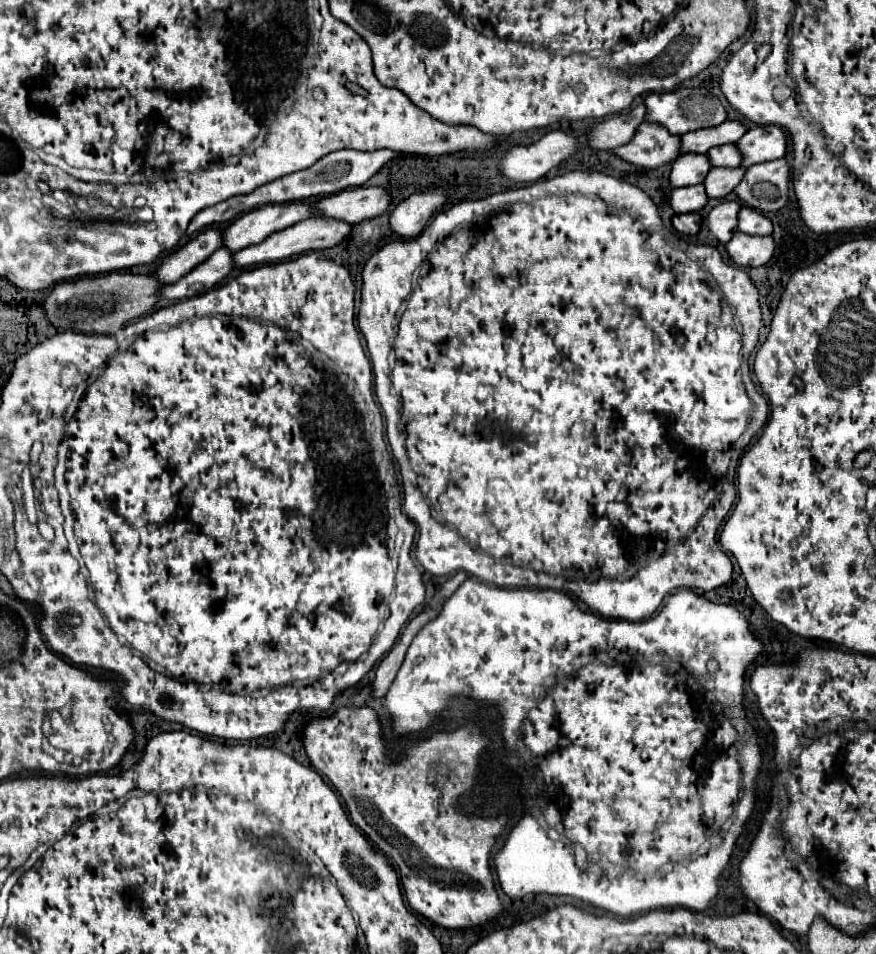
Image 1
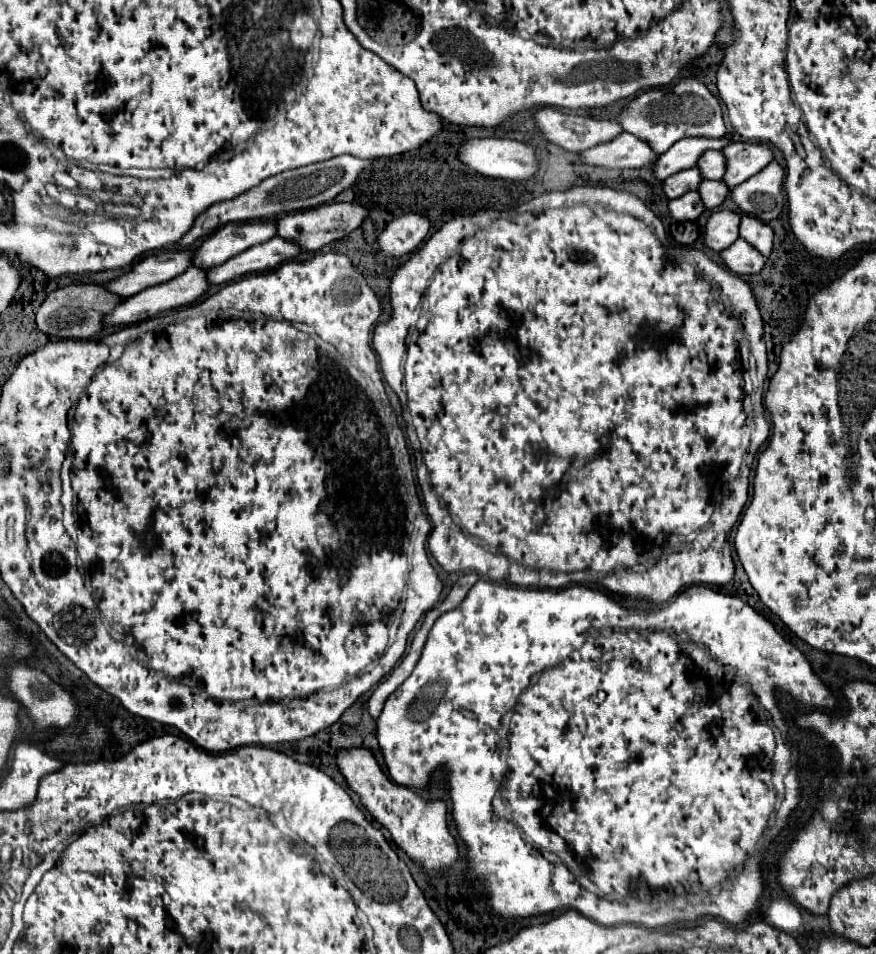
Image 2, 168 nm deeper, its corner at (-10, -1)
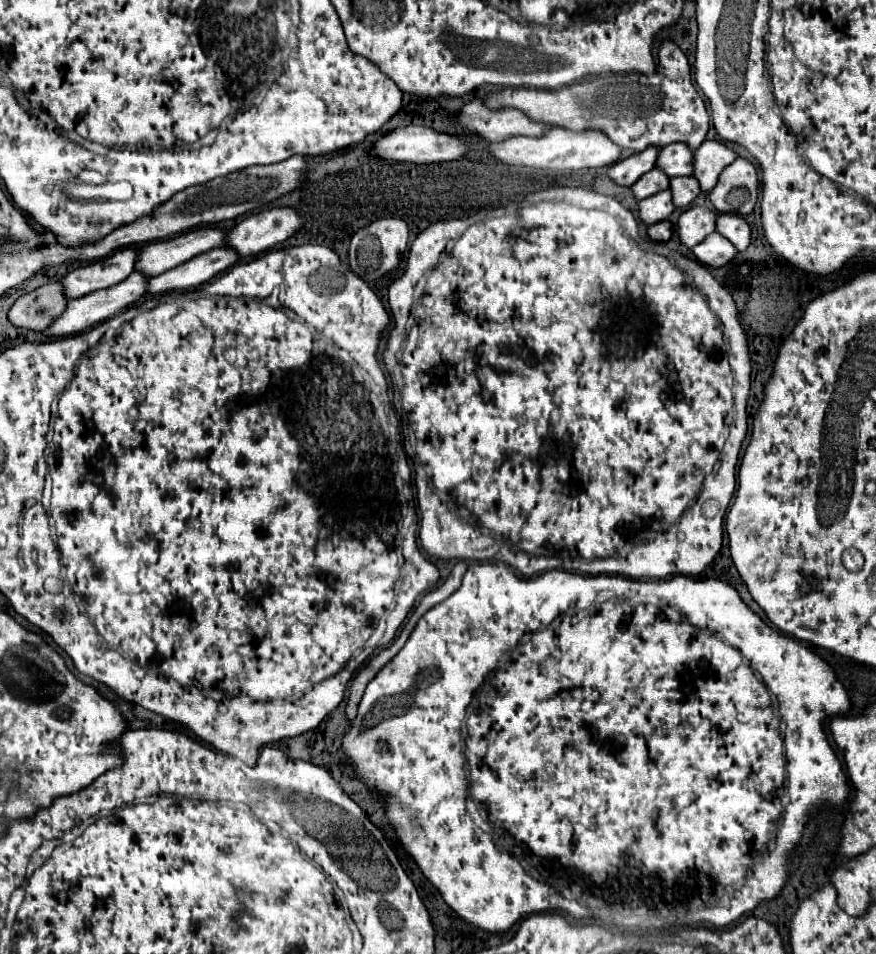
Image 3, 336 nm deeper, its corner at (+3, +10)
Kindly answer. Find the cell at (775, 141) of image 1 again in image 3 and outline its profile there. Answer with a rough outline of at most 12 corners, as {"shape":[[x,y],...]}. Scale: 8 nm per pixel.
{"shape":[[703,141],[693,153],[693,177],[703,193],[737,153],[719,141]]}

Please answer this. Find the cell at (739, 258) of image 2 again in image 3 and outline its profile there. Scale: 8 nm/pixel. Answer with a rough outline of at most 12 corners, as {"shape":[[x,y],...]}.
{"shape":[[719,233],[691,249],[695,261],[723,267],[737,249]]}

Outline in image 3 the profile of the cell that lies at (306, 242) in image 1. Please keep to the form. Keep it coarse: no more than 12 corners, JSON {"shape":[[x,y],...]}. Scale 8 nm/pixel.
{"shape":[[211,249],[147,283],[147,295],[185,291],[237,263],[233,249]]}

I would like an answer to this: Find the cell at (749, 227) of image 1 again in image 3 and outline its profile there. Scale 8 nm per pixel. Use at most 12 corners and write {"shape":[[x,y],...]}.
{"shape":[[721,213],[715,231],[737,251],[751,241],[751,227],[743,217]]}

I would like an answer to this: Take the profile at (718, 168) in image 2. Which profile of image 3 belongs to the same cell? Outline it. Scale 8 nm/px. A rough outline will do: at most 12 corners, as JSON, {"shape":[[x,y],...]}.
{"shape":[[685,143],[661,149],[655,167],[667,177],[693,175]]}

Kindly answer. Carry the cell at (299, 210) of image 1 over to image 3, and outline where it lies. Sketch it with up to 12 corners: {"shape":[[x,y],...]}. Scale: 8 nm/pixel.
{"shape":[[199,227],[139,249],[135,271],[155,277],[221,247],[225,229]]}

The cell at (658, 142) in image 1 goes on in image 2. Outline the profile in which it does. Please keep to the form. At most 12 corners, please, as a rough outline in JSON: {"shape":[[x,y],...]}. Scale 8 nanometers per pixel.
{"shape":[[624,132],[580,154],[606,168],[642,168],[660,156]]}

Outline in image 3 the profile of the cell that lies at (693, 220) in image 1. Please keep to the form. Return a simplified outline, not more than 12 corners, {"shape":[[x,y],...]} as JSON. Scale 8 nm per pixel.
{"shape":[[659,221],[647,229],[649,239],[669,241],[673,225]]}

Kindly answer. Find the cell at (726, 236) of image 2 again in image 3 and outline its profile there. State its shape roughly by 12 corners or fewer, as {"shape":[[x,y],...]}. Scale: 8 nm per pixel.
{"shape":[[689,207],[677,221],[685,247],[699,245],[715,231],[717,215]]}

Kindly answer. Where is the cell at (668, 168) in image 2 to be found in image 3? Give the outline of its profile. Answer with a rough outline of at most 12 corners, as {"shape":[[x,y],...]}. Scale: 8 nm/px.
{"shape":[[659,147],[613,163],[609,179],[623,187],[633,185],[655,167]]}

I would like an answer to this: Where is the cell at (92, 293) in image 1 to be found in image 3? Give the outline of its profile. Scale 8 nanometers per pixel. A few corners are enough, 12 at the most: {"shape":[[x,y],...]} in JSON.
{"shape":[[61,283],[21,295],[7,317],[45,331],[67,307]]}

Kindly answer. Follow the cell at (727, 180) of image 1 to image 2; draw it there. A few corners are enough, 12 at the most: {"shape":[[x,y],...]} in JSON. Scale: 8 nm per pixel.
{"shape":[[724,180],[698,186],[706,208],[720,206],[730,194]]}

